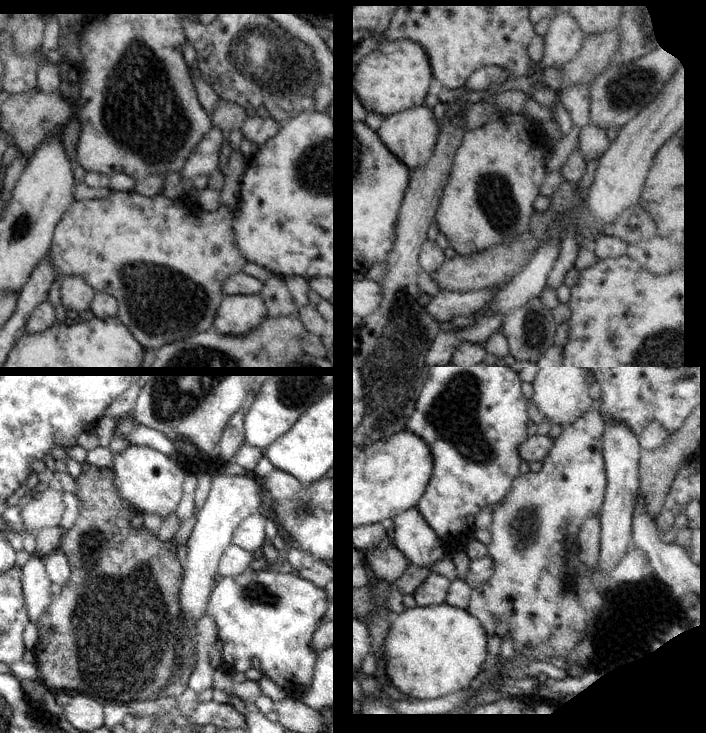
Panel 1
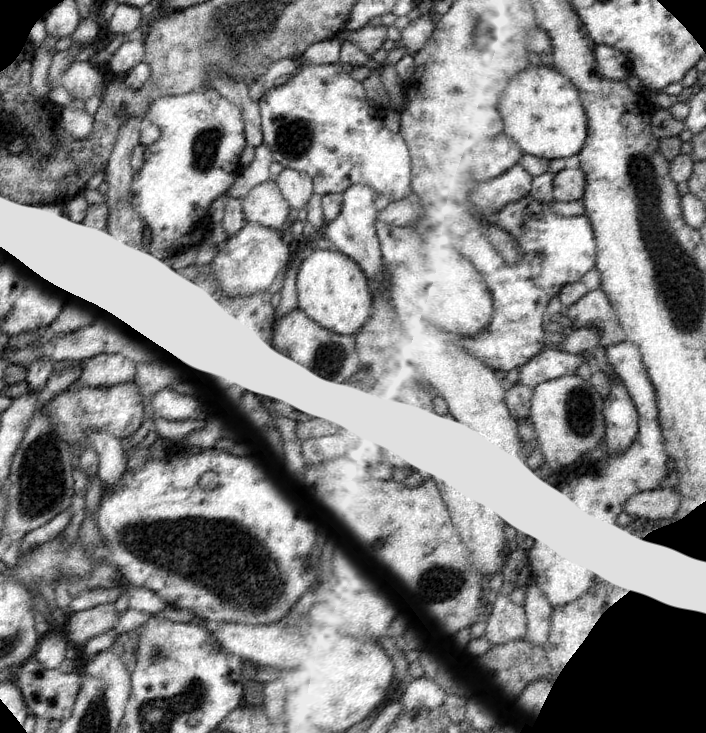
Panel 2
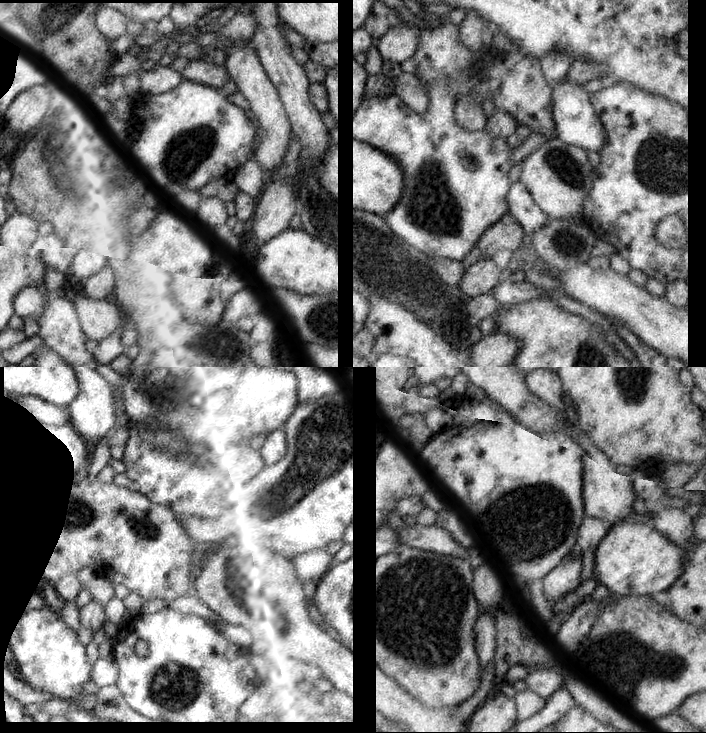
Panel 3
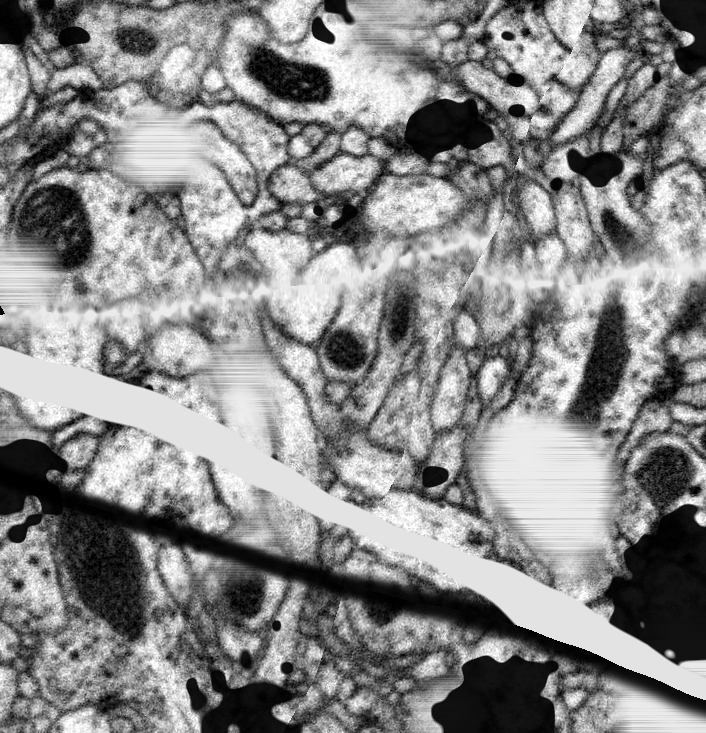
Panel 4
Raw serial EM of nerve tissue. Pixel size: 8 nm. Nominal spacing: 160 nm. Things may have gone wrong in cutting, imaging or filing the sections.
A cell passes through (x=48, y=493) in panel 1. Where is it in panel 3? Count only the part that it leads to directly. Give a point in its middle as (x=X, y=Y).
(x=100, y=319)

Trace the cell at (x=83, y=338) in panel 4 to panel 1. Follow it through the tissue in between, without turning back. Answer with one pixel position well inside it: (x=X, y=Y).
(x=434, y=651)

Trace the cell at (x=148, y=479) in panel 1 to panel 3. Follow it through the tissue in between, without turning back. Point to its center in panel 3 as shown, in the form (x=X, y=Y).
(x=173, y=252)

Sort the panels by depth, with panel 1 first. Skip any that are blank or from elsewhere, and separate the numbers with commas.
1, 3, 2, 4

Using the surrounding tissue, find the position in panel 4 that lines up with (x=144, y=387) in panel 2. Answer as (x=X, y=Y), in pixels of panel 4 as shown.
(x=534, y=250)

